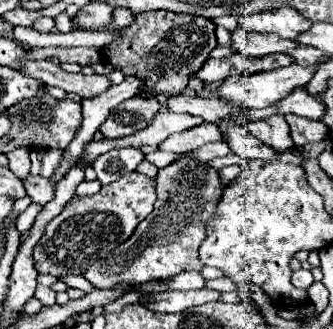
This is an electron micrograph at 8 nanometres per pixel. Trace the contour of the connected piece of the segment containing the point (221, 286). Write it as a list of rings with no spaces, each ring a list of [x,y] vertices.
[[[219,277],[219,279],[211,279],[211,281],[205,281],[205,289],[215,289],[219,293],[225,293],[225,291],[233,291],[237,285],[227,279],[227,277]]]

